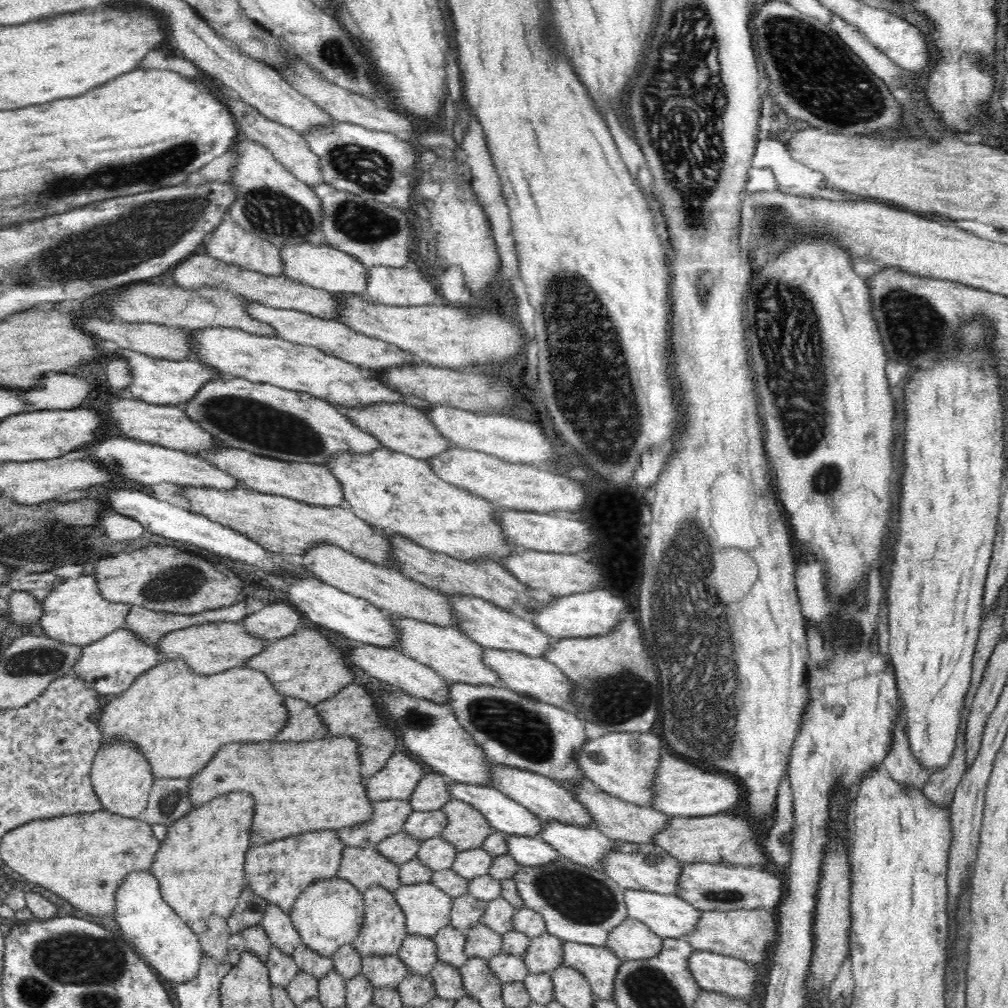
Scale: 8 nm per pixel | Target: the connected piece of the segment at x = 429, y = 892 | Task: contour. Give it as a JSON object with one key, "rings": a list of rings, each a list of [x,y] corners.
{"rings":[[[431,882],[401,884],[394,893],[405,914],[408,935],[433,937],[449,925],[454,898]]]}

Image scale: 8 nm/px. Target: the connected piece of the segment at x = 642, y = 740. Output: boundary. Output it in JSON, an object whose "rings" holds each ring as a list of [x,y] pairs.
{"rings":[[[612,732],[590,738],[576,754],[576,763],[589,786],[638,806],[650,806],[654,798],[654,776],[664,755],[664,742],[651,732]]]}

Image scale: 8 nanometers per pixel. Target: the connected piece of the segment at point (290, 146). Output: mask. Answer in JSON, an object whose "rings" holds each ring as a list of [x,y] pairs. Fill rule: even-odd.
{"rings":[[[228,96],[224,100],[228,100],[228,106],[230,106],[230,112],[235,118],[235,123],[242,130],[240,132],[241,137],[250,139],[252,142],[258,142],[258,144],[266,147],[278,162],[281,162],[292,174],[295,174],[310,187],[323,182],[322,173],[320,173],[320,157],[310,150],[306,139],[301,134],[298,134],[289,126],[284,126],[279,122],[266,118],[252,105],[246,104],[245,101],[228,98]]]}

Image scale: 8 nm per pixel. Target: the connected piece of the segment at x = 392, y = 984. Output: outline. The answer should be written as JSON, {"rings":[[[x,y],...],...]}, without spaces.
{"rings":[[[398,953],[368,955],[362,958],[361,974],[368,978],[375,988],[397,989],[407,977],[408,969]]]}

